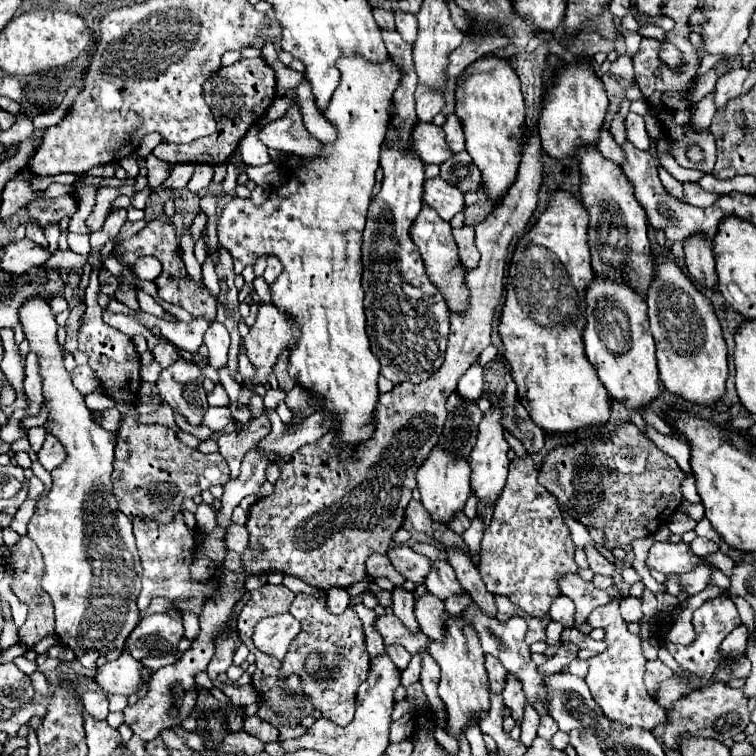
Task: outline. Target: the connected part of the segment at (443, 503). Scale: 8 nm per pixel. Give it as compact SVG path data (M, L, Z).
M434 446L430 456L424 460L424 464L416 472L418 480L418 490L420 490L420 500L424 508L430 512L434 522L448 524L454 516L456 510L464 508L464 502L470 494L470 464L466 458L460 456L450 456L450 450L446 446Z

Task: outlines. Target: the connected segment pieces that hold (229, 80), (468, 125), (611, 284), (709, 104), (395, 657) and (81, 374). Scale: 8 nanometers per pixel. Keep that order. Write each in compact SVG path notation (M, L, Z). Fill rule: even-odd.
M240 60L232 66L220 68L212 80L206 80L204 84L204 100L214 112L214 118L218 122L218 130L212 136L206 136L202 140L194 140L190 144L158 144L154 148L154 156L160 160L166 160L170 164L224 164L232 152L238 148L240 138L246 134L246 130L258 122L270 108L276 96L276 76L274 70L262 60Z
M480 58L466 66L456 84L454 114L466 134L466 152L482 172L484 192L492 200L502 200L514 182L524 146L524 98L520 78L506 58Z
M594 274L594 280L586 288L586 328L582 332L582 340L588 360L612 398L638 408L658 396L660 378L654 338L648 326L646 300L638 296L630 284Z
M714 90L710 94L706 94L696 106L694 106L694 126L698 130L704 130L710 126L712 122L712 116L716 114L716 102L712 100L714 98Z
M392 644L392 646L386 646L386 654L392 658L392 662L396 664L398 670L404 670L410 662L410 652L406 652L406 648L402 648L400 644Z
M76 366L76 368L70 372L70 378L72 378L74 388L76 388L82 396L94 392L94 390L100 386L100 382L98 382L98 378L94 376L94 370L92 370L90 366Z

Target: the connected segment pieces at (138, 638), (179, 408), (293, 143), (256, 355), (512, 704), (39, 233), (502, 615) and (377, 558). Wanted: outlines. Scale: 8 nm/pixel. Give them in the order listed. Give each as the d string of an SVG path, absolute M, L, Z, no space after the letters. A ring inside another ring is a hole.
M152 614L144 618L128 636L130 654L140 660L146 656L166 656L178 652L178 642L184 638L182 614Z
M178 358L170 368L164 368L156 386L158 386L158 394L182 416L186 416L186 420L194 426L198 426L202 422L202 414L206 412L208 404L206 404L206 392L202 388L204 376L200 372L200 368L194 362L188 362L184 358Z
M292 106L284 118L274 120L260 128L258 138L268 148L276 148L290 154L304 154L314 156L322 144L308 134L308 130L302 124L302 114L296 106Z
M274 302L260 304L258 320L244 338L244 348L250 362L256 366L254 384L264 384L278 354L290 350L300 336L298 324L278 310Z
M508 674L506 676L506 686L502 690L502 698L504 698L506 708L512 712L512 718L516 722L522 722L526 696L524 696L524 690L522 690L522 682L514 674Z
M28 222L28 224L26 224L26 238L34 240L34 242L40 244L42 248L48 248L48 242L46 242L44 230L42 230L38 224L34 224L34 222Z
M495 595L495 603L498 602L498 618L500 620L506 620L510 616L514 616L518 612L518 606L512 604L508 598L504 598L501 595Z
M384 554L370 556L370 562L368 562L366 568L368 568L370 576L374 576L374 578L388 578L394 584L400 584L402 582L402 576L394 570L394 566L390 564L390 560Z

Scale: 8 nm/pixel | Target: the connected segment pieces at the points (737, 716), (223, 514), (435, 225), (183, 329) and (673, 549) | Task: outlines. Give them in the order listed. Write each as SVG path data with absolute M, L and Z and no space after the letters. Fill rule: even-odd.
M712 684L706 688L706 692L694 692L694 696L686 696L686 700L678 700L670 710L666 710L670 716L670 724L662 724L662 728L654 728L652 734L660 736L670 748L678 750L680 734L690 732L692 736L702 736L702 738L716 738L718 742L728 740L740 732L746 730L750 724L750 710L748 710L748 698L742 688L730 688L728 684Z
M250 450L246 452L244 460L242 460L242 470L240 476L234 478L232 482L228 482L224 486L224 496L222 496L222 510L218 512L218 524L228 528L230 522L230 514L232 510L240 504L240 500L248 494L258 494L258 488L264 484L264 470L266 466L270 466L274 462L274 458Z
M422 206L418 220L414 222L414 228L410 228L410 236L416 242L416 246L420 248L422 254L422 262L426 266L426 274L430 278L430 282L440 290L440 294L444 296L448 310L450 312L466 312L468 308L468 288L466 288L466 270L458 268L460 260L458 260L458 248L454 244L454 236L452 236L452 226L450 222L442 220L438 216L436 210L432 210L430 206Z
M115 298L110 299L104 310L131 315L148 329L158 327L160 328L160 334L166 340L170 340L172 344L176 344L178 348L184 348L188 352L196 352L202 346L204 332L210 326L210 322L206 318L194 318L192 322L168 322L168 320L156 318L142 310L138 312L131 310Z
M656 540L646 558L648 568L658 570L666 576L688 572L690 568L696 568L698 564L704 564L704 562L696 554L692 554L688 544L684 544L684 542L672 544L672 542Z

